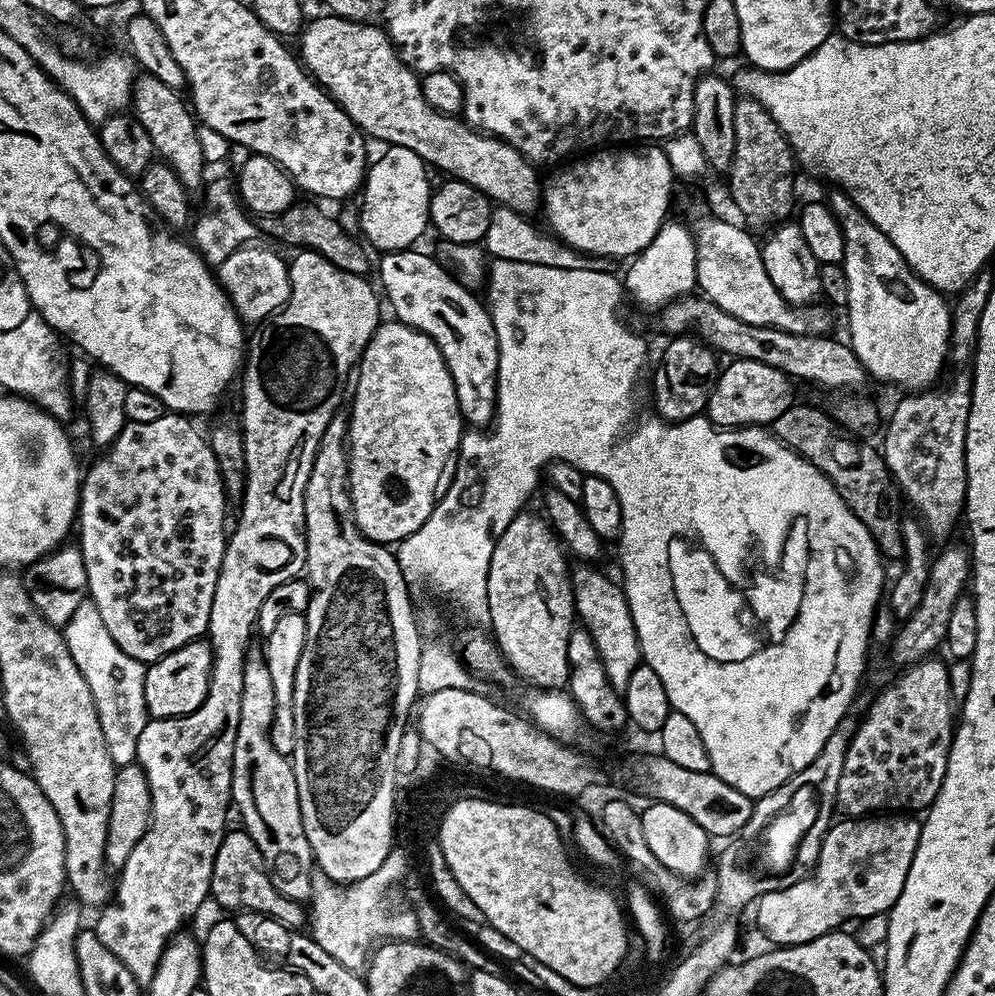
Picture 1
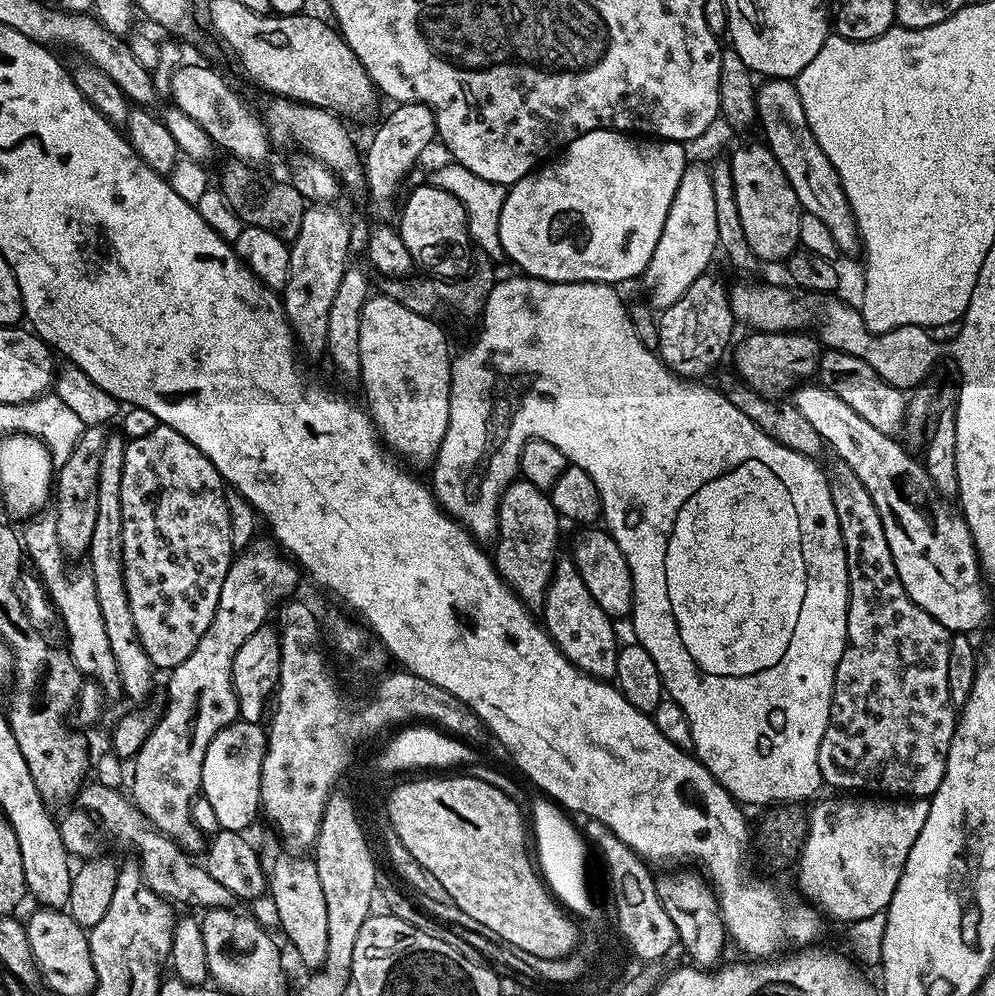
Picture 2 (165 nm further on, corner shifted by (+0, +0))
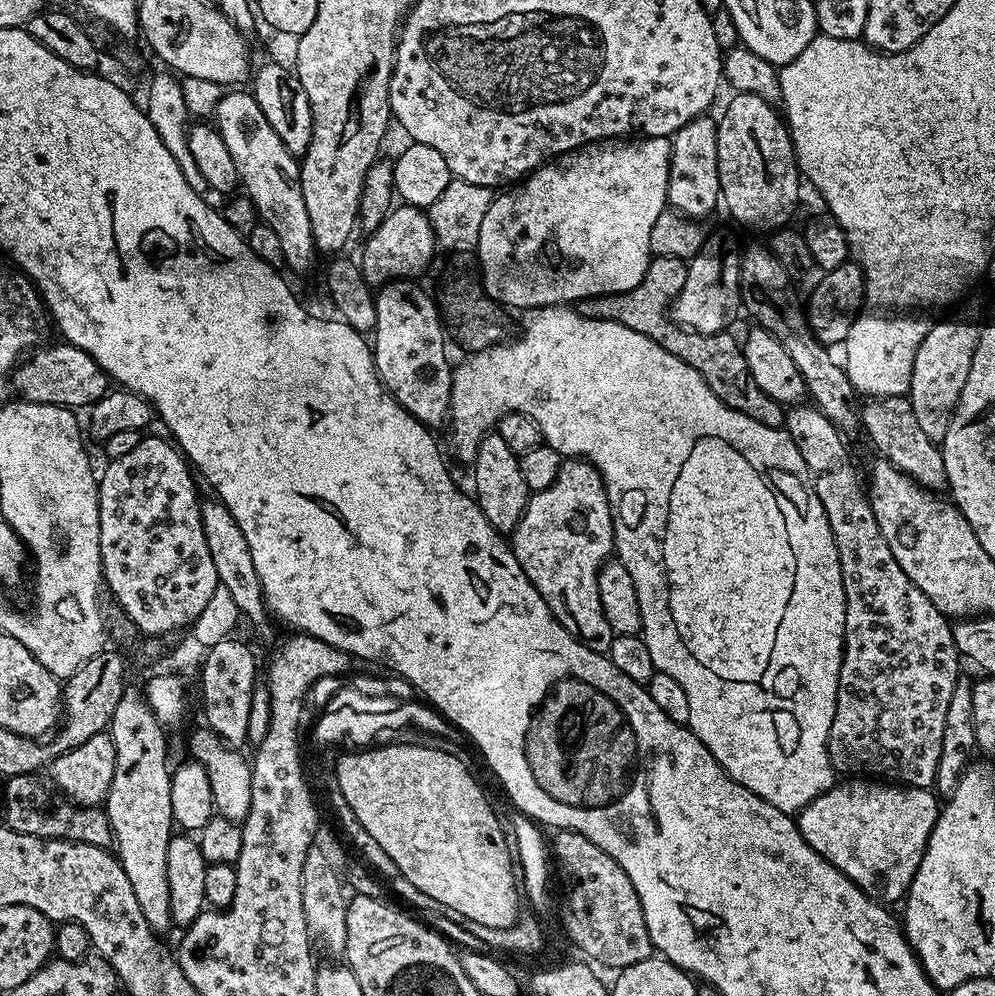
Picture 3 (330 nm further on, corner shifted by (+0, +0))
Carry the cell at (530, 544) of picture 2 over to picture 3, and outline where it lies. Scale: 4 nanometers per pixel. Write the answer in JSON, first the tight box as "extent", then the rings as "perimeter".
{"extent":[471,430,529,534],"perimeter":[[[493,430],[485,435],[484,441],[478,446],[476,463],[471,465],[472,480],[476,483],[474,499],[480,505],[482,514],[501,534],[511,534],[524,516],[524,507],[528,504],[529,490],[526,478],[522,478],[520,457],[510,446],[506,446],[499,432]]]}

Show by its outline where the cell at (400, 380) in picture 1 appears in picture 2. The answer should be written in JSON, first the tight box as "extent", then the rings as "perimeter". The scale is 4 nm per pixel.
{"extent":[358,294,454,465],"perimeter":[[[381,294],[373,295],[362,306],[358,350],[360,384],[364,388],[365,398],[368,399],[366,408],[376,424],[381,441],[409,465],[427,465],[435,457],[436,451],[442,446],[450,414],[450,378],[454,356],[453,353],[448,353],[448,340],[434,321],[436,320],[408,310],[402,302],[392,301],[390,297]]]}

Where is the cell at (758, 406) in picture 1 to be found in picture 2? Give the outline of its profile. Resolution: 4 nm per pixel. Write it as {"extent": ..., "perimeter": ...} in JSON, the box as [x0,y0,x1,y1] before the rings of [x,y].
{"extent":[735,330,822,398],"perimeter":[[[800,330],[787,332],[749,331],[749,336],[737,343],[735,375],[749,384],[758,394],[769,398],[780,398],[791,393],[801,382],[815,377],[818,372],[818,357],[822,344],[815,335],[803,336]]]}

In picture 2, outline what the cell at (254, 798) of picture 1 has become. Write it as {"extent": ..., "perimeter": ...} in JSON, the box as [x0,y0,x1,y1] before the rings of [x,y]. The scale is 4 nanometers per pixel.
{"extent":[260,843,327,970],"perimeter":[[[279,843],[276,844],[268,844],[262,848],[260,863],[263,864],[264,874],[268,878],[267,891],[270,896],[272,892],[272,904],[276,907],[280,928],[288,935],[293,950],[300,955],[301,962],[308,970],[323,969],[327,940],[326,897],[322,895],[322,882],[318,878],[318,870],[311,859],[303,860],[300,857],[303,855],[293,854]]]}

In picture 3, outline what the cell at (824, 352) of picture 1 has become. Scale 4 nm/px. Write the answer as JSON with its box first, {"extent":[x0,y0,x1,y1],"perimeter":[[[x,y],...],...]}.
{"extent":[860,396,948,494],"perimeter":[[[882,396],[872,398],[860,409],[860,423],[863,435],[872,439],[883,459],[891,462],[895,468],[918,481],[922,487],[937,494],[945,491],[948,479],[944,465],[944,453],[937,441],[926,438],[926,433],[918,427],[918,418],[914,418],[912,403],[907,396]]]}

